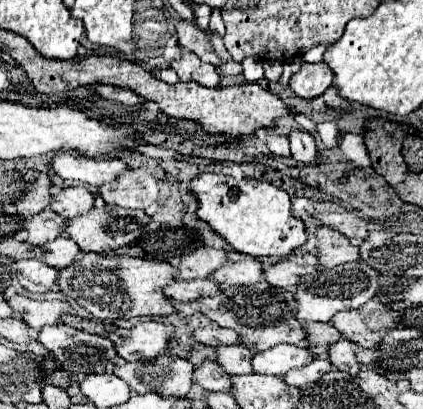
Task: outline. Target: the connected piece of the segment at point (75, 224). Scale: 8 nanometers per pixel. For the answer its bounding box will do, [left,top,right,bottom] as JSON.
[64,205,150,255]

